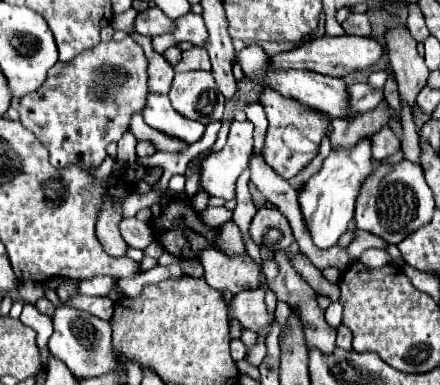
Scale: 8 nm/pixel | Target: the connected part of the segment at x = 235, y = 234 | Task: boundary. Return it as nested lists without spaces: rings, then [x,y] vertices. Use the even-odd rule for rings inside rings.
[[[229,220],[217,229],[220,233],[218,247],[226,255],[246,255],[246,247],[239,227],[233,220]]]

